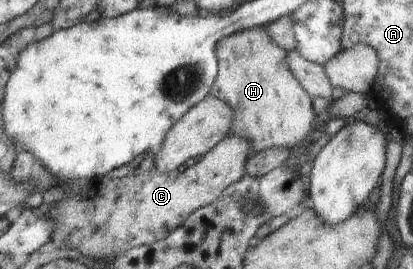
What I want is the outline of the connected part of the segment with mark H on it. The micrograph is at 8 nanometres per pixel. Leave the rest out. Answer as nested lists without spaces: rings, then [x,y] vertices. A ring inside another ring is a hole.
[[[252,27],[247,29],[240,29],[224,38],[221,38],[216,43],[216,50],[219,71],[217,72],[216,80],[212,85],[210,94],[213,97],[221,98],[225,100],[233,109],[234,109],[234,120],[233,120],[233,128],[232,133],[238,134],[241,137],[249,140],[249,143],[253,146],[253,154],[258,151],[269,149],[269,148],[287,148],[288,150],[292,150],[294,147],[297,147],[302,140],[304,140],[304,144],[307,143],[305,138],[308,138],[311,134],[311,130],[314,127],[314,117],[316,116],[314,109],[312,108],[312,103],[310,101],[311,96],[303,89],[303,86],[298,82],[298,79],[295,77],[295,74],[292,74],[292,71],[289,69],[287,65],[287,51],[283,48],[280,48],[271,38],[270,35],[266,32],[266,27]]]

